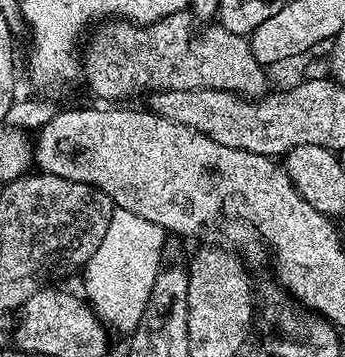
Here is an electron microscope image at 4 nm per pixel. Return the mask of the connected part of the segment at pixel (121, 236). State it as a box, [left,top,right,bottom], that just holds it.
[83,209,167,333]

